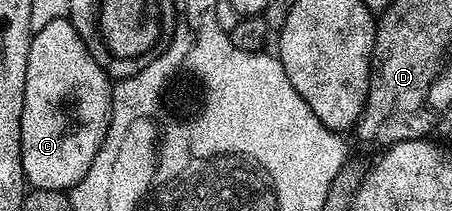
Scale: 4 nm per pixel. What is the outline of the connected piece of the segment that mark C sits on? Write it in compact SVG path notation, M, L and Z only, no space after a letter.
M70 17L53 20L49 24L45 24L45 28L32 33L31 43L29 44L29 60L25 68L25 100L21 112L21 164L23 165L23 177L28 187L36 190L61 190L67 192L81 181L85 176L85 172L89 172L89 164L93 164L93 156L97 156L97 152L107 135L107 125L111 123L112 85L112 79L101 68L101 64L97 64L97 60L93 60L89 48L85 48L77 28L73 28Z

